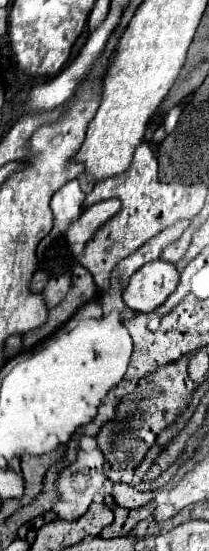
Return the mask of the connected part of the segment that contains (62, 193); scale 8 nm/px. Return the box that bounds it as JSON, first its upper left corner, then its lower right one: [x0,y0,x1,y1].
[37,179,85,259]

